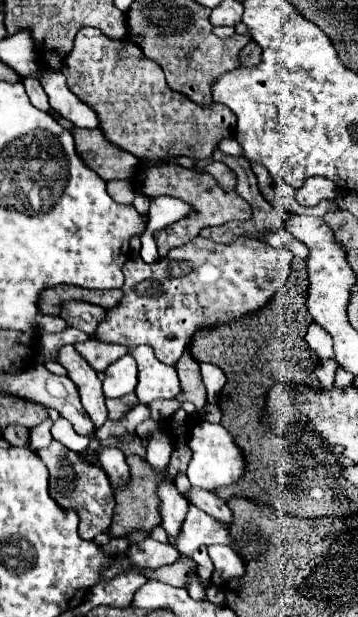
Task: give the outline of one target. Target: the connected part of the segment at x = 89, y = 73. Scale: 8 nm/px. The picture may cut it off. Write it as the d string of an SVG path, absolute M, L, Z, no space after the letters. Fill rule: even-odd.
M82 28L78 32L74 48L64 60L62 74L68 78L68 88L98 114L108 142L128 150L142 162L172 156L212 158L220 140L234 132L236 116L230 108L218 102L200 106L190 102L188 96L170 90L162 68L146 58L134 42L110 40L98 28Z

